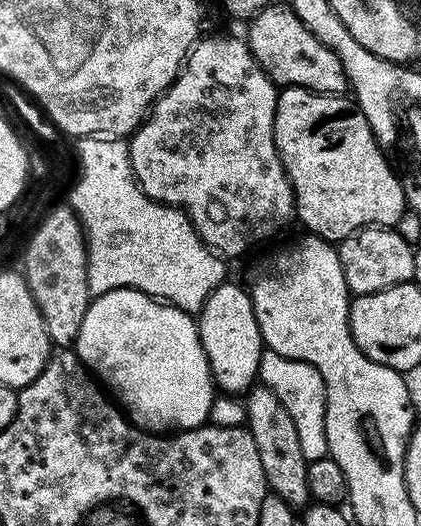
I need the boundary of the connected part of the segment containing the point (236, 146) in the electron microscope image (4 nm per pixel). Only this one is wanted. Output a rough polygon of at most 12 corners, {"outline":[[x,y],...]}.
{"outline":[[200,38],[129,137],[153,201],[220,256],[295,215],[277,84]]}

